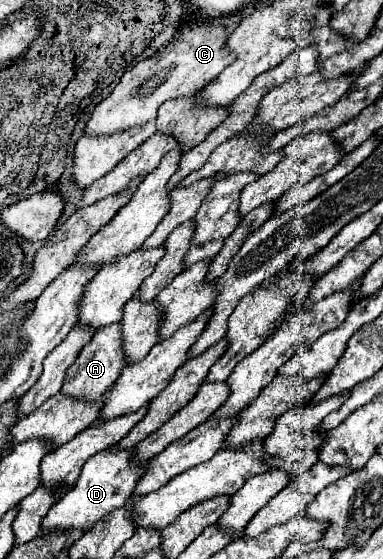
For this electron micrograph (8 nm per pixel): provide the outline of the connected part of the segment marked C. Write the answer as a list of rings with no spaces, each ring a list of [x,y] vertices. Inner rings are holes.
[[[215,24],[193,26],[181,40],[167,44],[157,56],[141,60],[135,68],[121,76],[115,90],[95,106],[91,118],[85,124],[85,136],[111,136],[115,132],[125,132],[127,128],[143,126],[155,120],[157,108],[173,98],[193,96],[203,90],[211,80],[215,80],[235,56],[225,50],[225,28]]]

